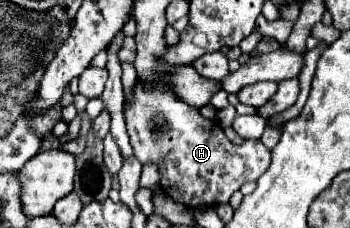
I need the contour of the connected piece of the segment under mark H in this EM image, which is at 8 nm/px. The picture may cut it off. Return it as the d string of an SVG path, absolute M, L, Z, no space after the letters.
M165 80L155 82L137 82L131 90L131 102L123 106L127 132L131 138L133 154L141 164L155 164L161 174L161 188L163 192L179 204L189 208L203 208L229 202L231 194L239 190L245 182L257 180L271 162L269 150L261 144L260 140L248 140L248 143L235 145L223 134L223 128L215 120L207 120L199 114L197 108L183 102Z

